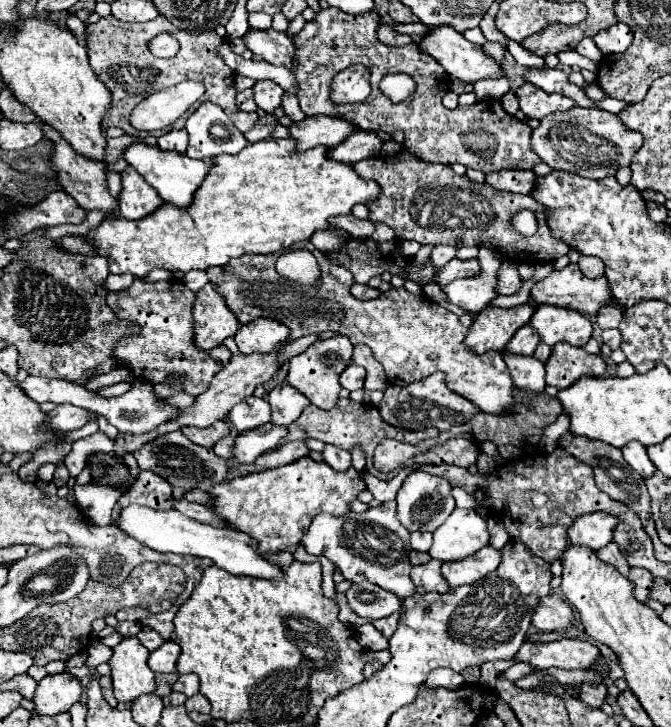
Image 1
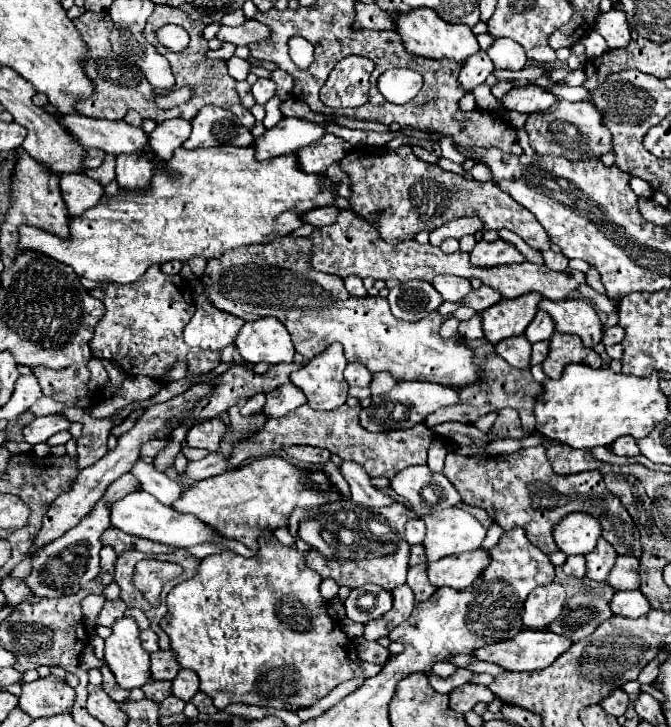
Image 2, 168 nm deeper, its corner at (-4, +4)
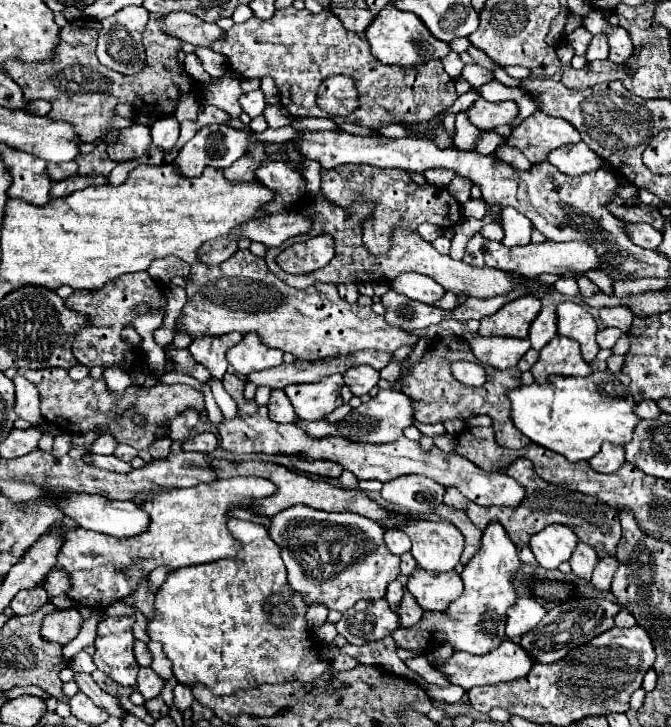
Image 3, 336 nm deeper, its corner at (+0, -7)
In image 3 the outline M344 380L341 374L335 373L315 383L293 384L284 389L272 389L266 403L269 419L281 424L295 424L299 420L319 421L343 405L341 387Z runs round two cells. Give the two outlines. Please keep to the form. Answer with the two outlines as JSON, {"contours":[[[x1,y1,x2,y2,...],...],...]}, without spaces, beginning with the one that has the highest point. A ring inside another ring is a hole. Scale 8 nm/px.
{"contours":[[[335,373,319,382,289,385,284,391,299,420,319,421,344,404,340,393,343,384,342,375]],[[272,389,266,407,268,407,269,419,276,423,295,424,299,421,299,416,295,413,293,404,290,403,284,389]]]}

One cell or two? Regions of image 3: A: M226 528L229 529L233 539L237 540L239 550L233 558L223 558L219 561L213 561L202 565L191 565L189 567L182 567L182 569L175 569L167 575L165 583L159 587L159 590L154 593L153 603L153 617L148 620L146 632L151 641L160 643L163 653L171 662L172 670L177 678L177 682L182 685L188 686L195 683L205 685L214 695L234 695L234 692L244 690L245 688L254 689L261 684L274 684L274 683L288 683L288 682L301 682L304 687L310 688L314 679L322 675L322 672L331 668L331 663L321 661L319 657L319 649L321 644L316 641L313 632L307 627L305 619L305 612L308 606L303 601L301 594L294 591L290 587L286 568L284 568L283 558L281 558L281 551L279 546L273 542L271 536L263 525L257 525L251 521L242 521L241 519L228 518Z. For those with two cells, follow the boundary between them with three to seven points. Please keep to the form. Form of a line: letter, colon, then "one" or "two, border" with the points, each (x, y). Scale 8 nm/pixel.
A: one

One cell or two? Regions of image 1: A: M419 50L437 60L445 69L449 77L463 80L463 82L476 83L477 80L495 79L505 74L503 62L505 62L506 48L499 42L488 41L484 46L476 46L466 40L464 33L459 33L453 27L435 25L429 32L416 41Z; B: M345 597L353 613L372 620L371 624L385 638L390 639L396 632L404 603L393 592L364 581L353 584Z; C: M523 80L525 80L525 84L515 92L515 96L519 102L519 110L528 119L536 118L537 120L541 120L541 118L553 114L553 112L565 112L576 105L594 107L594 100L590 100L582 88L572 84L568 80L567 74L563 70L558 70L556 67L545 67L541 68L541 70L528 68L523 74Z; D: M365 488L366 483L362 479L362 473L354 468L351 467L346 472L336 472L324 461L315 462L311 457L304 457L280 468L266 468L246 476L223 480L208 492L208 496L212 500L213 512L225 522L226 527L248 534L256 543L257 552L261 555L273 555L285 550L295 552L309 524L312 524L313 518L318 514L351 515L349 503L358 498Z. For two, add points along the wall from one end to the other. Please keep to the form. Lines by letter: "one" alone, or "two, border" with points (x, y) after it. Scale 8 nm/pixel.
A: two, border (482, 47), (484, 53), (501, 67)
B: two, border (401, 602), (399, 607), (391, 614), (372, 620)
C: two, border (525, 83), (531, 82), (548, 92), (562, 93), (576, 104)
D: one

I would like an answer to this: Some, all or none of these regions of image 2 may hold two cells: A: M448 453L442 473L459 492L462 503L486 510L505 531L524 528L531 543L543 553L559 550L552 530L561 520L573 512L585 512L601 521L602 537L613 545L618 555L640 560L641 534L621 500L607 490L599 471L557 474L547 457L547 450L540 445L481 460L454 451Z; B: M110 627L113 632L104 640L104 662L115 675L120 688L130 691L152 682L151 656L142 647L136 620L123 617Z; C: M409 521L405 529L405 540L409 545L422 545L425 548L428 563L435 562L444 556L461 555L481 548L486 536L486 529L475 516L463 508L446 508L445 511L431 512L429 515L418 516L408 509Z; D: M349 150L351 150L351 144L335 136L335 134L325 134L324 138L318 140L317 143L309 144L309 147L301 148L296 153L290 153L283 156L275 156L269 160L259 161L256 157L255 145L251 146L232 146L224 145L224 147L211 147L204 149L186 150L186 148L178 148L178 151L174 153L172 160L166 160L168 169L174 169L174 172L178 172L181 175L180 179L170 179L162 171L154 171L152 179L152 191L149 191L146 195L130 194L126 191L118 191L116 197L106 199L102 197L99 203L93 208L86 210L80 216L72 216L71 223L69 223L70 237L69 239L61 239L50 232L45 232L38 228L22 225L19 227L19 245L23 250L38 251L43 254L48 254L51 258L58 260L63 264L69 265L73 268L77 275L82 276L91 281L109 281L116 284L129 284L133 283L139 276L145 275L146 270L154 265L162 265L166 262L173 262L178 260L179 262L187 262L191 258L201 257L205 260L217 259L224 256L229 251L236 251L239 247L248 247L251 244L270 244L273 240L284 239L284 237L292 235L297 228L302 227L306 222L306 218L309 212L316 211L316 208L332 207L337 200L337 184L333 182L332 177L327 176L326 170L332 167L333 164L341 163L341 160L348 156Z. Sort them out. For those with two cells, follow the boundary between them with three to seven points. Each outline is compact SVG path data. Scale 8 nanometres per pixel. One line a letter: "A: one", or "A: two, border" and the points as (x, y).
A: one
B: one
C: two, border (409, 519), (419, 518), (423, 521), (425, 534), (422, 545)
D: two, border (296, 153), (300, 165), (306, 171), (325, 173)

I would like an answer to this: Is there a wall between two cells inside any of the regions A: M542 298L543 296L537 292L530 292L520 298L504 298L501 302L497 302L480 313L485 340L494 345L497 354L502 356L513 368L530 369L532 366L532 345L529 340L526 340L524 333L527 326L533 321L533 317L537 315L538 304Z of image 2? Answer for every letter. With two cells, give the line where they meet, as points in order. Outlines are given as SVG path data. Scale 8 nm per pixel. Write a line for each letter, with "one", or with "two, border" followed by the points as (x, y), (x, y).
A: two, border (523, 335), (511, 335), (493, 344)

